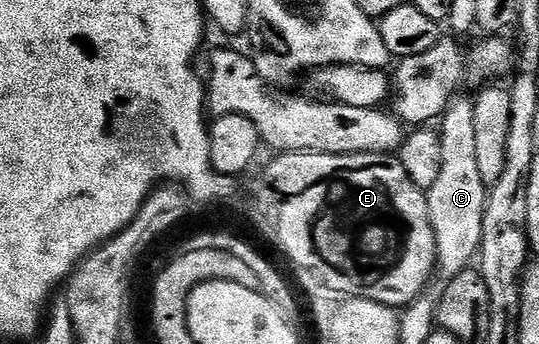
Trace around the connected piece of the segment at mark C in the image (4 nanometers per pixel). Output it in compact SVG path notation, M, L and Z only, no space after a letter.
M465 96L455 97L440 118L439 139L444 163L436 183L432 183L428 190L428 207L438 252L436 273L439 278L442 276L443 282L451 281L460 275L460 271L471 268L477 258L482 245L482 224L488 196L488 186L480 179L476 163L474 102Z

